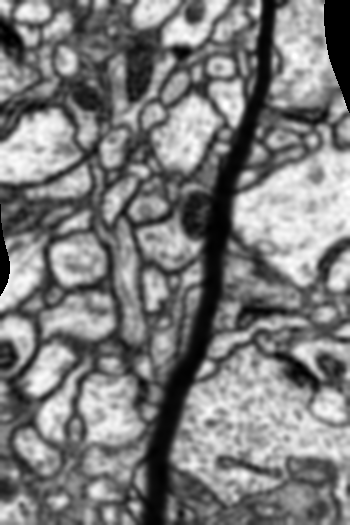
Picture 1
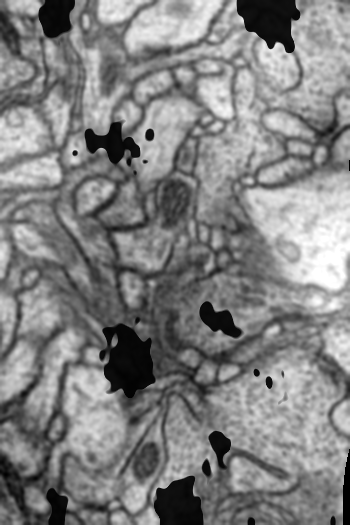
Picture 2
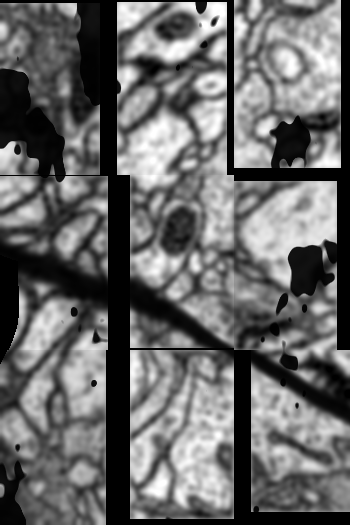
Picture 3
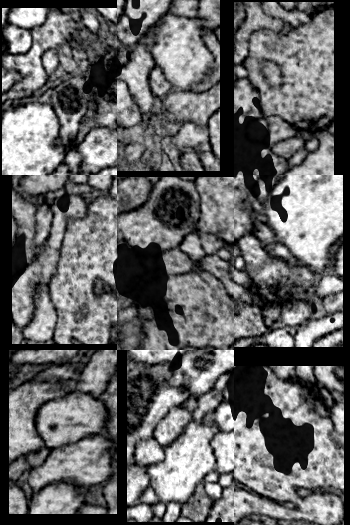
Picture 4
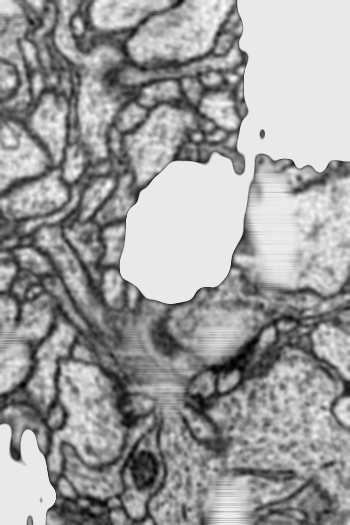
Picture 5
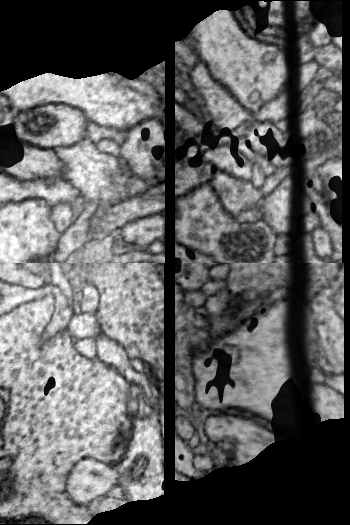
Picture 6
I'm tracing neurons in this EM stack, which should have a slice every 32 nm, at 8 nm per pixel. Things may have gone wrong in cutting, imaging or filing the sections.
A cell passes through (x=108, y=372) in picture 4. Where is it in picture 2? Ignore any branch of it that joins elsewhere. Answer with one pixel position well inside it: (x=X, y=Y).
(x=96, y=190)

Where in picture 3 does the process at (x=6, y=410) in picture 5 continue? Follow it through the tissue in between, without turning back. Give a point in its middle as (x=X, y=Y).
(x=15, y=433)

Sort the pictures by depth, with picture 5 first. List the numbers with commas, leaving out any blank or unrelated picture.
5, 2, 6, 1, 3, 4

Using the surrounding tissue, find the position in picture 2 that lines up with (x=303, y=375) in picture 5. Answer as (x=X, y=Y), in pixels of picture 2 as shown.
(x=309, y=376)

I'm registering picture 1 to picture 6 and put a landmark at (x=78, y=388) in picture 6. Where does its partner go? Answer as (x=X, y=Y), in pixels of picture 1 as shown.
(x=242, y=391)

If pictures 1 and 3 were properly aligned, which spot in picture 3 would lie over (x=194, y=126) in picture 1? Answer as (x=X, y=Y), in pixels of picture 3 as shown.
(x=160, y=150)

